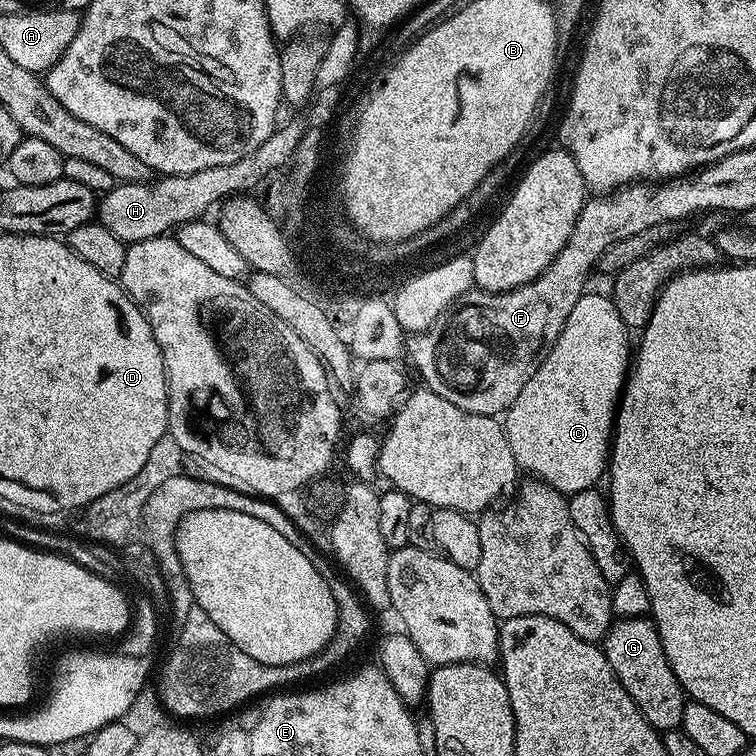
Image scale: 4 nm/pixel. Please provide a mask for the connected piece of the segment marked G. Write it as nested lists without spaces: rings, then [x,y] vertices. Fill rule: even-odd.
[[[617,619],[604,637],[602,647],[618,682],[622,682],[626,694],[634,698],[634,706],[638,706],[642,718],[661,734],[680,728],[686,693],[674,670],[670,670],[666,650],[662,650],[662,638],[651,619]]]

